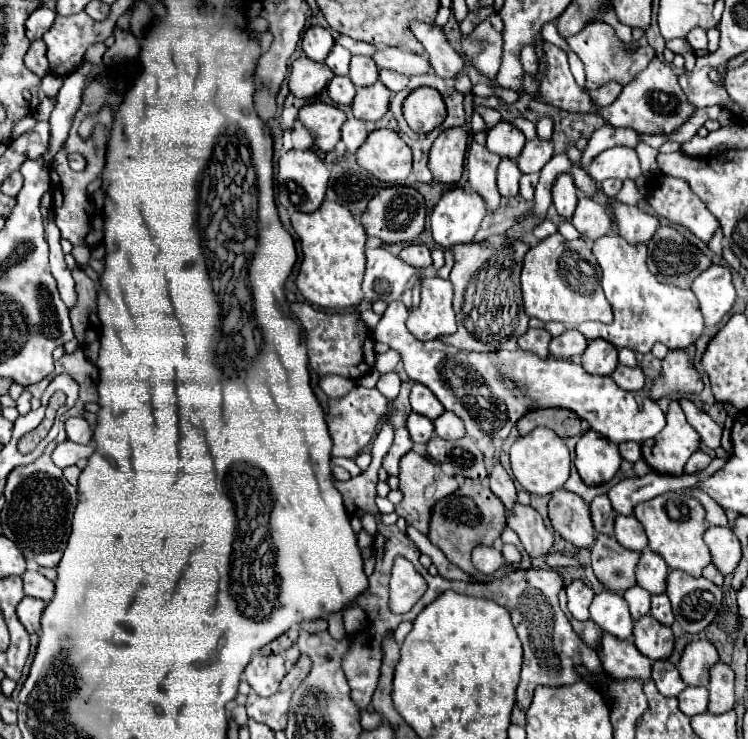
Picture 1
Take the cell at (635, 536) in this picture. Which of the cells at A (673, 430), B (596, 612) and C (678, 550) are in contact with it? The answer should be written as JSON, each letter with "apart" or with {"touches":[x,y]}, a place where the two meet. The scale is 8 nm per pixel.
{"A":"apart","B":"apart","C":{"touches":[642,527]}}

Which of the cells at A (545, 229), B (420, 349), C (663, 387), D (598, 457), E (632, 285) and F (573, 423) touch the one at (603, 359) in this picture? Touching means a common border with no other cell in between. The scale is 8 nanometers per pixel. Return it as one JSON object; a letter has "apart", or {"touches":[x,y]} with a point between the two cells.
{"A":"apart","B":{"touches":[593,373]},"C":"apart","D":"apart","E":{"touches":[605,340]},"F":"apart"}

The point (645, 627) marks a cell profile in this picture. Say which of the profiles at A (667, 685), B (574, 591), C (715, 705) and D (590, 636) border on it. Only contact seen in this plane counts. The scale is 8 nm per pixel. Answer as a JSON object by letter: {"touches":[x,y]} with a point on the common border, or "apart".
{"A":{"touches":[660,659]},"B":"apart","C":"apart","D":"apart"}

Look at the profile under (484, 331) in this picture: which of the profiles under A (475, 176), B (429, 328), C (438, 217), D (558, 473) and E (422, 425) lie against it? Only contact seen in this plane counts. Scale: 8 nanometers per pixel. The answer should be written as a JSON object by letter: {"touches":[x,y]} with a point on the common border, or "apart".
{"A":"apart","B":{"touches":[453,310]},"C":{"touches":[462,243]},"D":"apart","E":"apart"}

